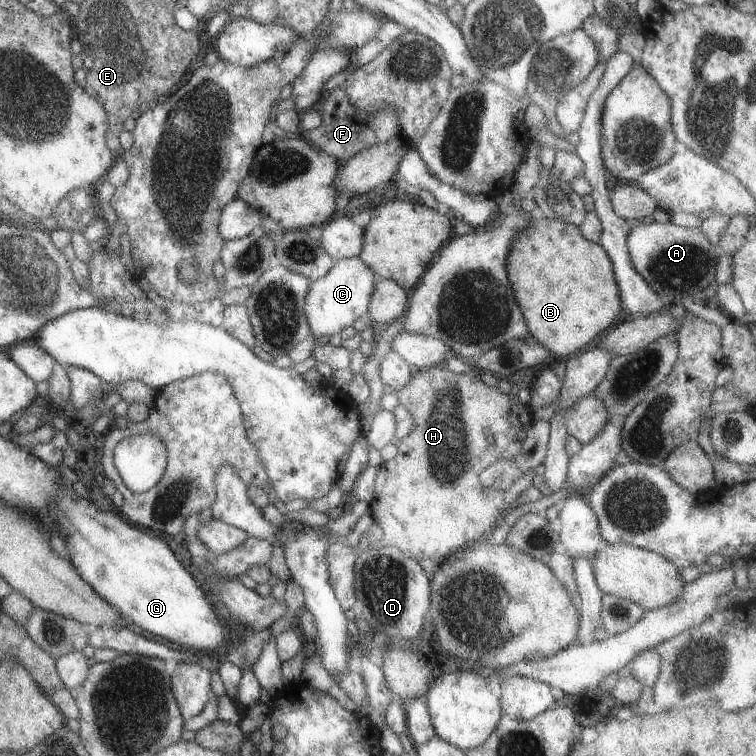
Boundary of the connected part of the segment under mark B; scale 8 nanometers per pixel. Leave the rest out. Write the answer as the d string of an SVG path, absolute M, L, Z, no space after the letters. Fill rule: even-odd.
M536 215L531 216L528 229L524 230L524 233L516 236L513 245L509 247L508 253L505 255L505 276L507 277L508 284L512 288L512 295L514 301L517 303L519 310L521 311L523 322L527 327L528 334L543 348L547 349L551 354L554 354L558 360L564 360L566 357L575 354L579 350L583 350L595 343L600 336L608 331L607 328L611 328L621 318L620 310L620 298L618 295L617 285L613 278L613 271L611 261L607 256L607 253L601 248L601 245L597 242L589 242L586 238L581 236L578 226L559 222L555 219L542 218Z

